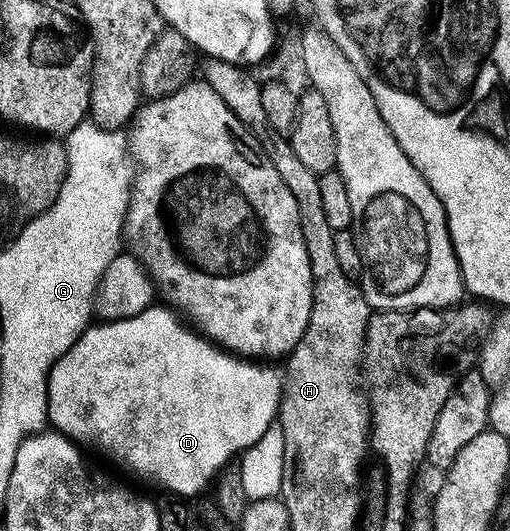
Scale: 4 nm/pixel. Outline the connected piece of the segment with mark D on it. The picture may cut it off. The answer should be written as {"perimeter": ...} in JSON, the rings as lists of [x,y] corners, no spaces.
{"perimeter":[[[165,305],[160,306],[150,306],[147,314],[136,321],[111,319],[94,322],[86,327],[85,332],[78,335],[77,340],[73,342],[73,347],[67,349],[67,353],[63,353],[63,357],[59,357],[59,361],[50,371],[48,422],[51,424],[52,430],[61,432],[62,435],[72,439],[82,448],[98,447],[99,450],[106,451],[113,459],[121,458],[141,479],[154,479],[159,486],[166,487],[167,490],[174,491],[177,495],[197,495],[208,483],[210,486],[214,482],[215,476],[226,466],[224,463],[233,454],[236,456],[255,446],[259,437],[263,437],[263,433],[267,433],[270,423],[278,418],[283,375],[278,368],[277,371],[273,368],[276,366],[235,355],[232,351],[225,350],[224,347],[218,347],[217,344],[205,338],[200,331],[190,326],[176,310]]]}

